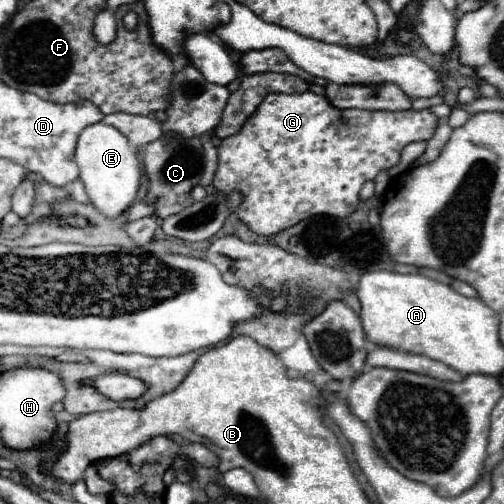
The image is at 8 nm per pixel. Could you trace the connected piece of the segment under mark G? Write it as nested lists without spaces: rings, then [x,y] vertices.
[[[305,91],[305,93],[293,93],[293,95],[285,95],[285,93],[271,93],[263,99],[263,103],[257,107],[255,115],[243,125],[243,129],[237,133],[237,135],[231,135],[231,137],[225,137],[219,145],[219,169],[215,173],[215,179],[213,179],[213,185],[217,191],[233,191],[233,189],[239,189],[245,199],[241,203],[241,207],[235,211],[235,215],[255,233],[263,233],[263,235],[275,235],[307,217],[313,217],[313,215],[331,215],[331,217],[347,217],[351,215],[357,205],[359,205],[359,191],[363,187],[365,181],[369,179],[375,179],[375,175],[381,171],[381,169],[389,169],[393,165],[397,165],[399,161],[399,155],[401,155],[401,149],[407,145],[407,143],[413,143],[413,141],[421,141],[421,139],[431,139],[431,135],[435,133],[435,127],[437,127],[437,117],[429,111],[429,109],[423,109],[423,111],[361,111],[361,109],[337,109],[333,107],[323,95],[315,95],[313,91]]]

